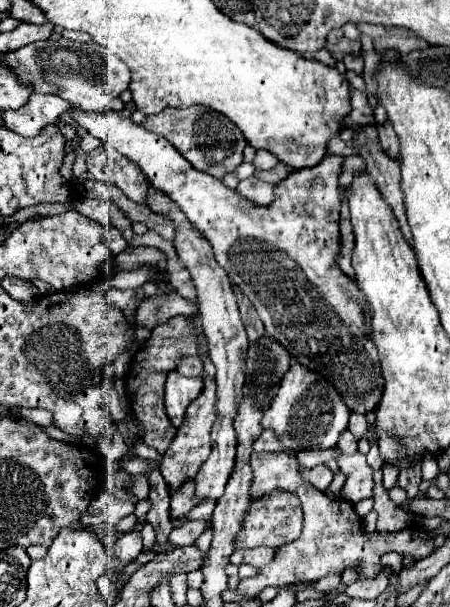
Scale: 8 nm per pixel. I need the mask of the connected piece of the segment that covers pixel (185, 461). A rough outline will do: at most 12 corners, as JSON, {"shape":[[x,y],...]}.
{"shape":[[216,383],[202,393],[160,461],[170,489],[194,479],[208,459],[218,419]]}

